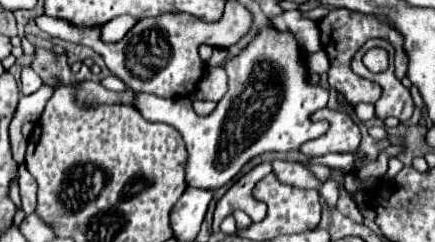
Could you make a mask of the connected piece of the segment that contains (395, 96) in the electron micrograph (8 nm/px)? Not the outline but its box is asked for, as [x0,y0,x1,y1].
[352,40,414,122]

